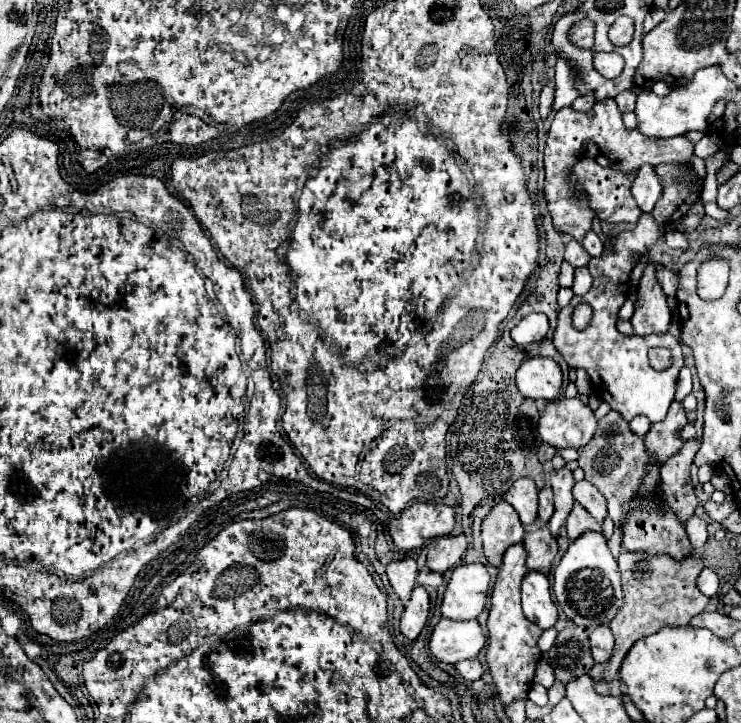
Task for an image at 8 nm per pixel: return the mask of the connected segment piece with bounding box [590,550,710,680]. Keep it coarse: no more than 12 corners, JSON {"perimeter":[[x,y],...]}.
{"perimeter":[[644,550],[618,556],[624,606],[610,622],[616,678],[630,646],[684,626],[710,598],[696,584],[702,558]]}

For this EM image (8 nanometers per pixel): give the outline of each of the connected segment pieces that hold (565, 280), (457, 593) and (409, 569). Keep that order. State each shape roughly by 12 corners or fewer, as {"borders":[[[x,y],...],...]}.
{"borders":[[[562,262],[558,276],[560,286],[572,286],[574,268],[570,262]],[[460,564],[446,584],[440,612],[474,620],[486,604],[484,564]],[[414,558],[386,566],[390,586],[408,602],[416,580]]]}

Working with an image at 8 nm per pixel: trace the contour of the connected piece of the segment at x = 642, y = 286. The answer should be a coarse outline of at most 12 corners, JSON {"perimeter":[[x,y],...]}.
{"perimeter":[[648,264],[630,320],[638,336],[668,332],[672,316]]}

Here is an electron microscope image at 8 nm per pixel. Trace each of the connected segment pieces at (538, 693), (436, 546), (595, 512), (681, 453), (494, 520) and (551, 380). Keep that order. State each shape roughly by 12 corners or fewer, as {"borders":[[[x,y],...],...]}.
{"borders":[[[534,684],[528,698],[538,706],[548,704],[546,688]],[[466,536],[428,544],[428,568],[444,574],[462,560]],[[586,480],[576,482],[574,500],[604,522],[606,500]],[[700,438],[662,464],[660,494],[682,522],[694,514],[690,466]],[[508,502],[482,522],[484,556],[496,568],[522,542],[522,522]],[[552,358],[518,368],[524,398],[550,402],[560,394],[562,370]]]}

